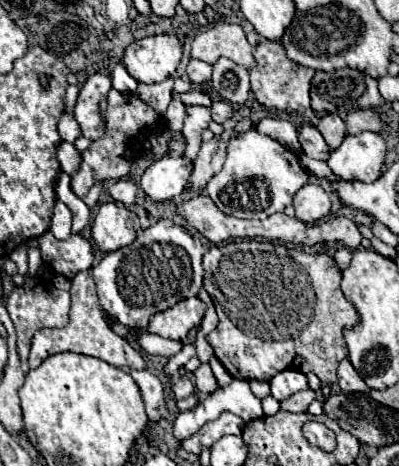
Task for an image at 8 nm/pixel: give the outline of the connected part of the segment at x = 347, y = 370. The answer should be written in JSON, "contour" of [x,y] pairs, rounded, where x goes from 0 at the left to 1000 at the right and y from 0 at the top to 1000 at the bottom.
{"contour":[[[860,770],[855,775],[855,783],[850,783],[850,830],[855,830],[855,839],[865,839],[865,843],[880,843],[880,839],[920,839],[920,826],[915,826],[915,818],[895,805],[895,796],[885,792],[885,783],[880,783],[880,775],[875,770]]]}

